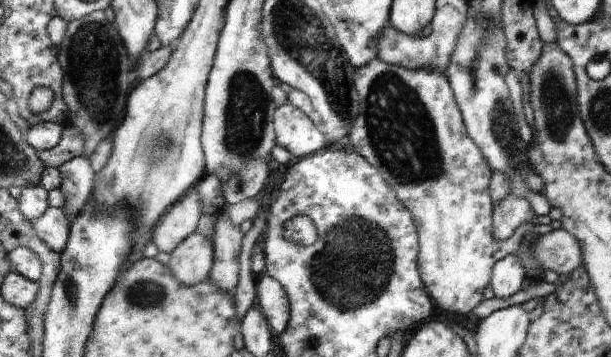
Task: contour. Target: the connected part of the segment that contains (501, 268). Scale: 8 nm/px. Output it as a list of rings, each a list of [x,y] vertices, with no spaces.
[[[509,254],[496,263],[492,275],[492,287],[494,297],[511,297],[517,291],[523,289],[525,281],[525,269],[521,265],[521,259]]]

